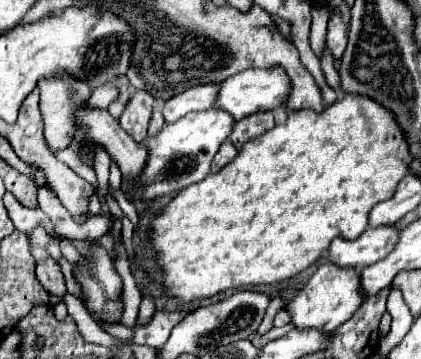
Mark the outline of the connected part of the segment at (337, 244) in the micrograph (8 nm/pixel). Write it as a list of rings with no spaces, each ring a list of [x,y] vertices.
[[[394,225],[366,229],[362,237],[348,241],[336,237],[328,247],[328,261],[338,267],[364,269],[380,259],[384,259],[398,241],[398,229]]]

